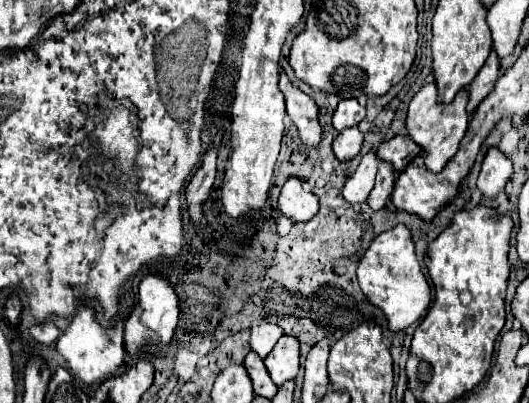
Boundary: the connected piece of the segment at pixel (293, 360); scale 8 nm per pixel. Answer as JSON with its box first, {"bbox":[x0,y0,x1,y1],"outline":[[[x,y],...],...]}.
{"bbox":[264,335,300,387],"outline":[[[292,335],[280,337],[272,353],[264,359],[264,365],[278,387],[284,381],[294,379],[300,371],[300,341]]]}

